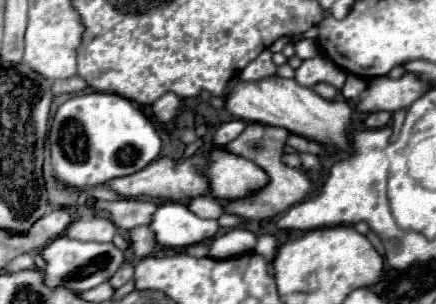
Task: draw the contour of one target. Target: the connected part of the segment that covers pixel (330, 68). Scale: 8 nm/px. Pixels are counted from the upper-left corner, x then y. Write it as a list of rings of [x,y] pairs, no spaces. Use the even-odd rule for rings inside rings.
[[[317,55],[315,59],[303,61],[303,65],[295,71],[295,81],[305,87],[313,87],[315,83],[325,81],[341,91],[343,83],[347,81],[347,73],[343,69],[335,67],[335,63],[331,63],[331,59]]]

